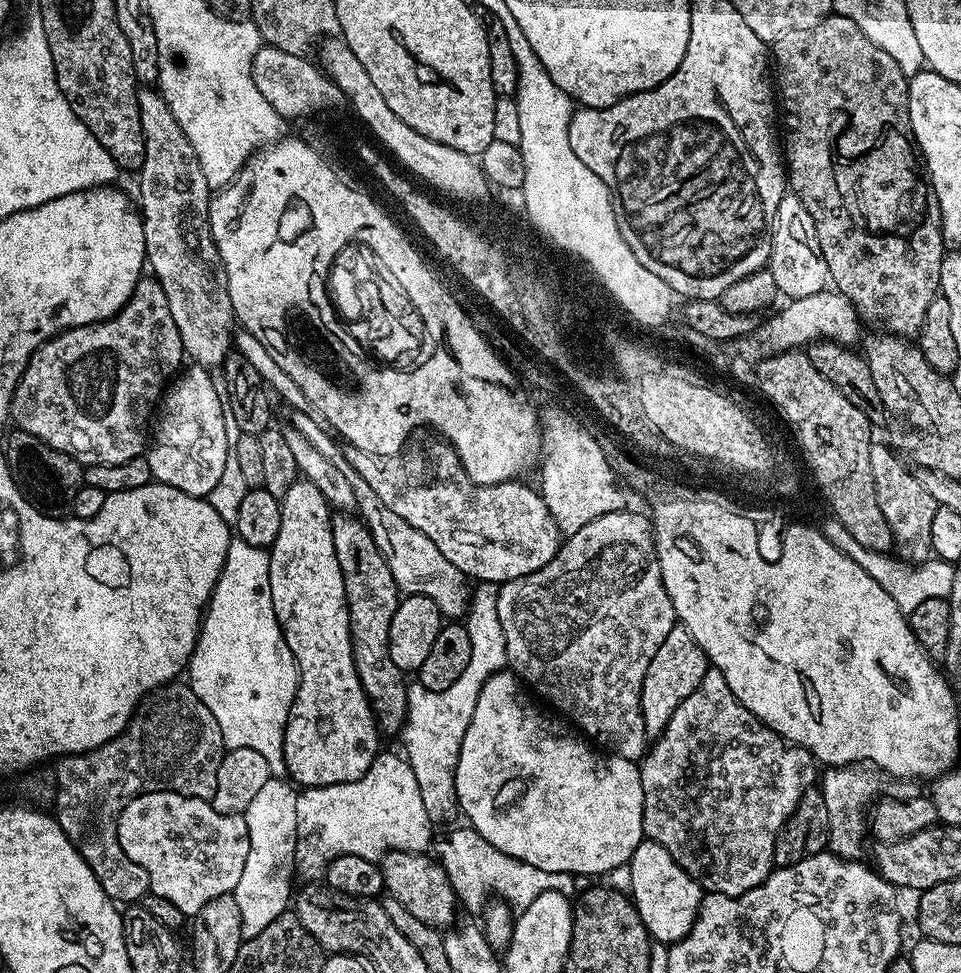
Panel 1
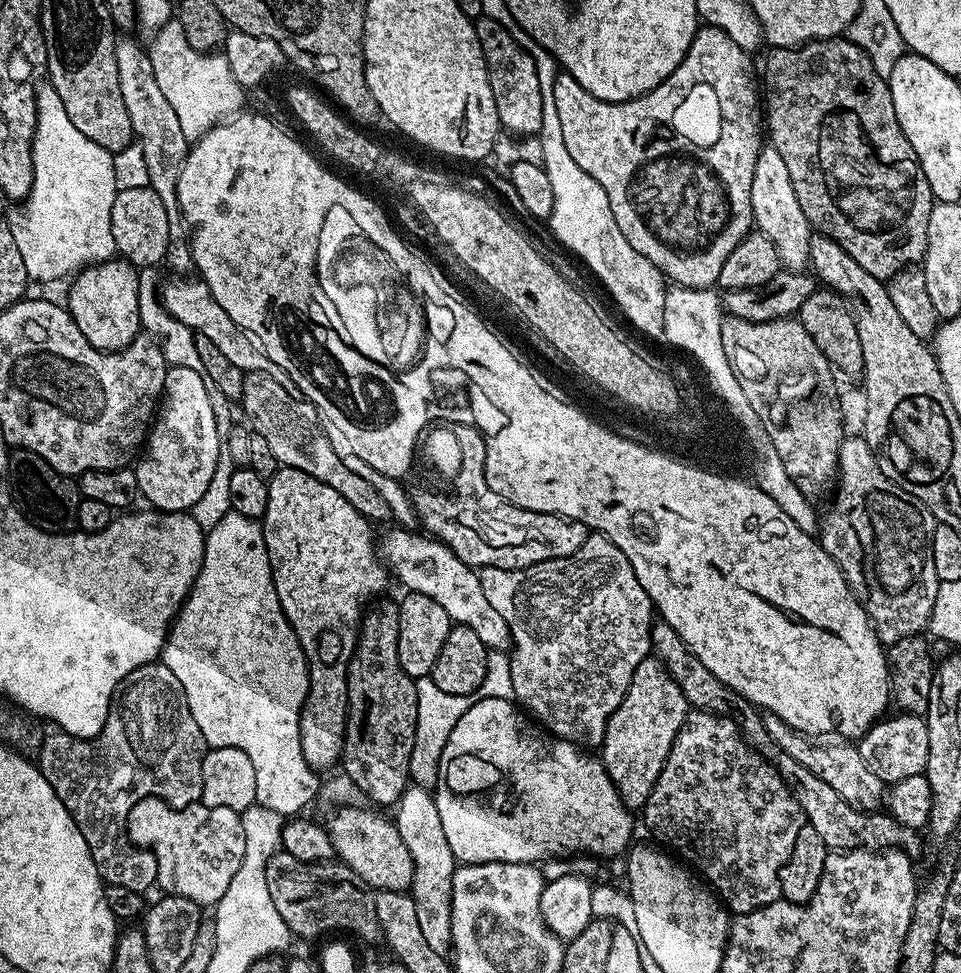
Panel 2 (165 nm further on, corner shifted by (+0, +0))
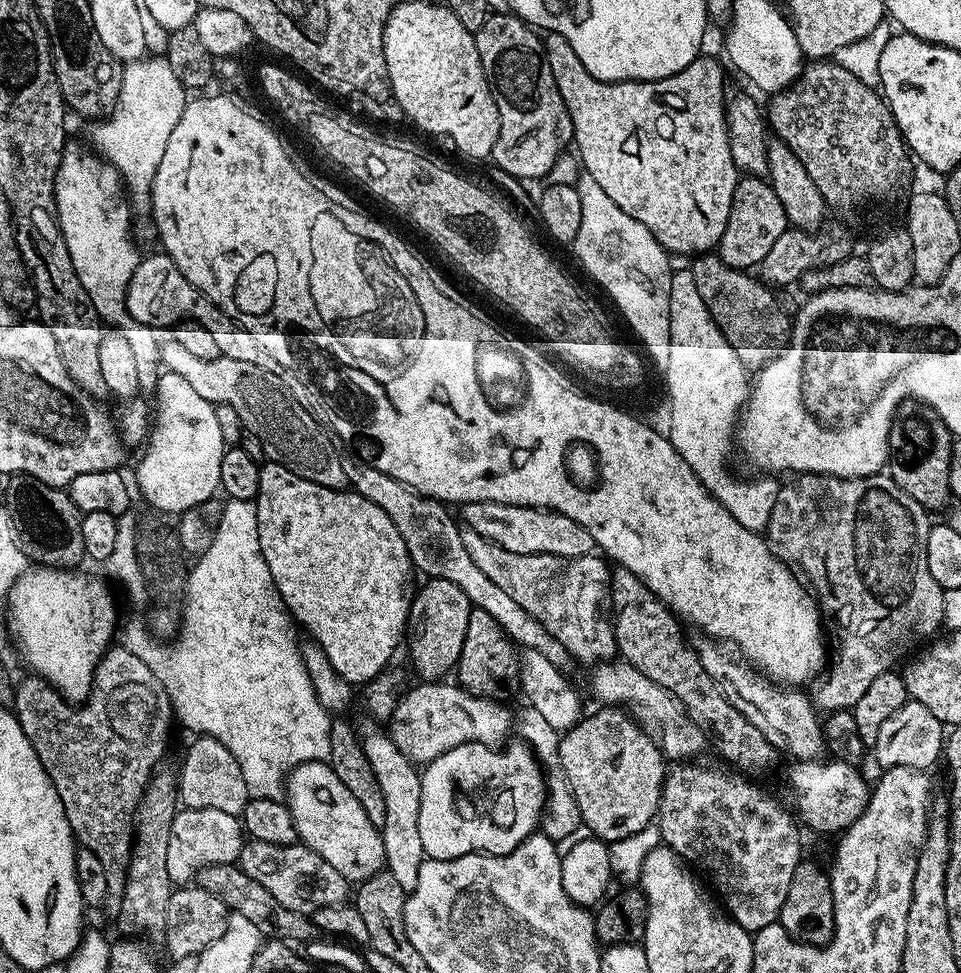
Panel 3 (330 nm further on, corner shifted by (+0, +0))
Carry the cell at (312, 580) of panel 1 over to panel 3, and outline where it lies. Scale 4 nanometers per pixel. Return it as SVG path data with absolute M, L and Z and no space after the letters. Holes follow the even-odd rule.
M275 462L261 463L258 494L254 503L258 510L258 542L262 546L262 558L266 558L266 566L270 566L272 581L276 583L280 599L284 601L284 606L288 609L293 621L312 635L309 637L324 651L326 658L330 658L330 666L334 666L334 670L338 670L341 678L349 682L357 682L356 680L367 682L374 679L378 670L389 667L388 659L395 654L399 644L401 647L408 627L408 609L410 607L408 583L412 580L414 565L406 550L406 542L402 542L402 534L398 534L398 526L394 526L394 522L390 522L386 510L374 506L374 502L362 498L358 493L351 490L318 486L314 482L303 480L298 474L286 470L286 466Z

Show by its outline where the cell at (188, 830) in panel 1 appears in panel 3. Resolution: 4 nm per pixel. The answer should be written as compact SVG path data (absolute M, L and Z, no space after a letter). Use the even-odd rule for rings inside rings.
M184 808L177 811L170 826L170 842L166 846L166 870L170 873L173 885L187 885L195 881L204 867L237 863L245 843L246 833L237 817L222 814L222 810Z

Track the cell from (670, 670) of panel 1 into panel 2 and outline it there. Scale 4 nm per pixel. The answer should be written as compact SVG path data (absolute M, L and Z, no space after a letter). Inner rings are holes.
M650 654L642 662L638 662L638 670L634 670L630 686L614 714L608 719L604 743L599 745L598 756L602 761L609 778L614 782L622 802L629 810L643 809L645 802L650 798L654 786L658 782L658 774L662 774L666 758L674 746L674 738L678 730L684 725L688 717L690 705L684 697L684 691L674 682L674 678L668 673L668 667L663 660Z

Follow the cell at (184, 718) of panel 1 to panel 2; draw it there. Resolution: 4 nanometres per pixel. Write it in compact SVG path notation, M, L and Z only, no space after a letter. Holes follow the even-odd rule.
M153 662L131 672L117 686L106 726L102 726L94 738L83 740L74 734L66 734L58 727L49 727L42 738L38 767L46 782L54 786L54 794L62 798L62 806L70 810L70 818L74 818L78 830L82 830L82 838L86 838L86 846L90 846L100 879L144 894L151 884L157 883L158 862L151 850L126 842L130 810L139 800L151 796L165 800L172 808L185 808L197 803L202 794L202 758L208 749L202 730L198 730L198 722L194 722L194 714L190 714L182 682L170 674L164 663Z

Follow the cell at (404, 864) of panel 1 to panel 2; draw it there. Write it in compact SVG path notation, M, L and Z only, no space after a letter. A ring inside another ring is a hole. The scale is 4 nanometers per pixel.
M340 806L335 809L332 821L326 827L339 863L346 865L358 878L362 878L369 888L376 892L408 892L414 878L414 858L402 842L395 823L384 816L379 816L371 807Z

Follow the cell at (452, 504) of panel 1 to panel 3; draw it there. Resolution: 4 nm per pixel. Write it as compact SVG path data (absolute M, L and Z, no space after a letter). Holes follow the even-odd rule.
M474 502L463 505L463 523L469 528L478 530L482 538L490 538L514 554L538 554L545 552L551 556L587 556L594 545L590 534L574 518L566 518L561 512L523 508L517 504L495 504L494 502Z

